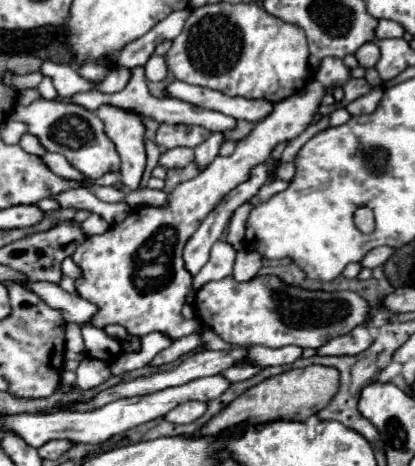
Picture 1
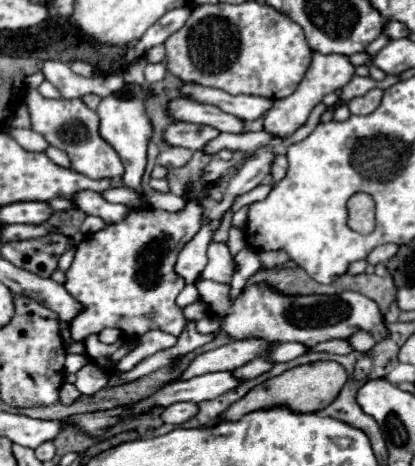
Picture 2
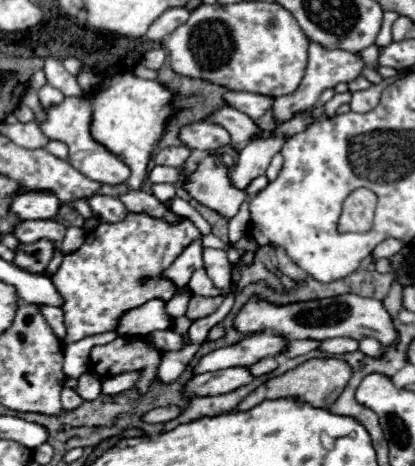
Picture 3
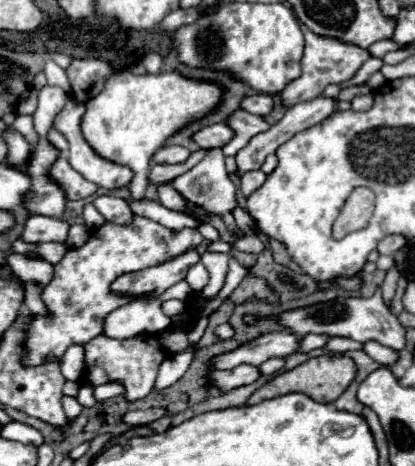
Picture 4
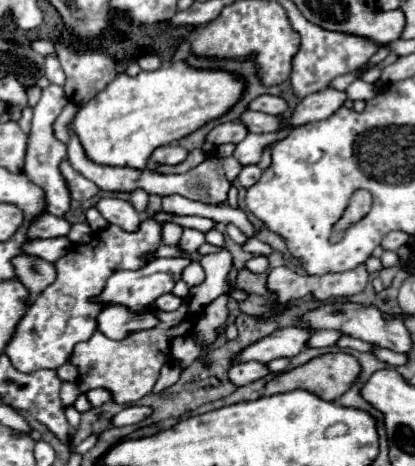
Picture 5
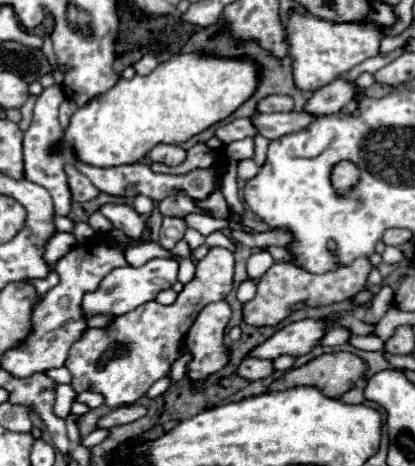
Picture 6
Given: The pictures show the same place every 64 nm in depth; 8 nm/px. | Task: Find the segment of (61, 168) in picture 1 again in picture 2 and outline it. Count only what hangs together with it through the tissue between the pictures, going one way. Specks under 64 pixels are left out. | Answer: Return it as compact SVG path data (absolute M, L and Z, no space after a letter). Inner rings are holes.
M48 146L48 148L46 148L46 154L48 154L56 164L60 164L60 166L64 166L64 168L70 168L70 160L68 160L68 154L66 154L64 150L60 150L60 148L56 148L56 146Z

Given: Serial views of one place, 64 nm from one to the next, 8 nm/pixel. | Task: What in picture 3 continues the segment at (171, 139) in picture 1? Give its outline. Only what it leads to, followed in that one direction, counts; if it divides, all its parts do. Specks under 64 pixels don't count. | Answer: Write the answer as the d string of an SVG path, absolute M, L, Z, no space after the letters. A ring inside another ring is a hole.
M198 122L194 126L186 126L180 130L180 138L188 148L196 150L220 150L228 146L228 132L220 124Z

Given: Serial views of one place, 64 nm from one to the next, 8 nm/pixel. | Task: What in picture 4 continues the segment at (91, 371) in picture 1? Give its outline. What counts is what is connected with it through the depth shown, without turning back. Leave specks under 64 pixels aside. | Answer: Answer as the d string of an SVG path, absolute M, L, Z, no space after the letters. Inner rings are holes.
M82 384L82 386L80 386L80 392L78 392L78 396L76 396L76 400L80 402L80 406L92 408L92 406L96 404L92 392L94 392L94 388L88 388L88 384Z

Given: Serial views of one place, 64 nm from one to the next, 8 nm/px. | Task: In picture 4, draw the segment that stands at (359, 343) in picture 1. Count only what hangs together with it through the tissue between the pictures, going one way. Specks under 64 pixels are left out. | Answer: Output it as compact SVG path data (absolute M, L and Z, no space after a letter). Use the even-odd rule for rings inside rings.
M374 340L364 344L364 352L366 352L370 358L374 358L376 362L384 364L384 366L392 366L392 364L398 360L398 354L396 354L392 348L386 348L386 346L382 346L382 344L376 344Z

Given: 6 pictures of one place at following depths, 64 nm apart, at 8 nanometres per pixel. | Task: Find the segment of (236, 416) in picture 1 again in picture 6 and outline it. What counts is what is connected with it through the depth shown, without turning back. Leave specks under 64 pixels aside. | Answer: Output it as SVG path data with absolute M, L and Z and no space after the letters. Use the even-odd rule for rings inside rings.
M332 352L332 354L322 354L314 360L310 360L308 364L300 366L300 368L292 368L288 370L282 378L274 380L270 390L288 390L294 386L316 386L320 388L326 396L330 398L340 398L342 394L346 394L350 388L354 388L354 384L364 378L368 370L368 364L354 352Z

